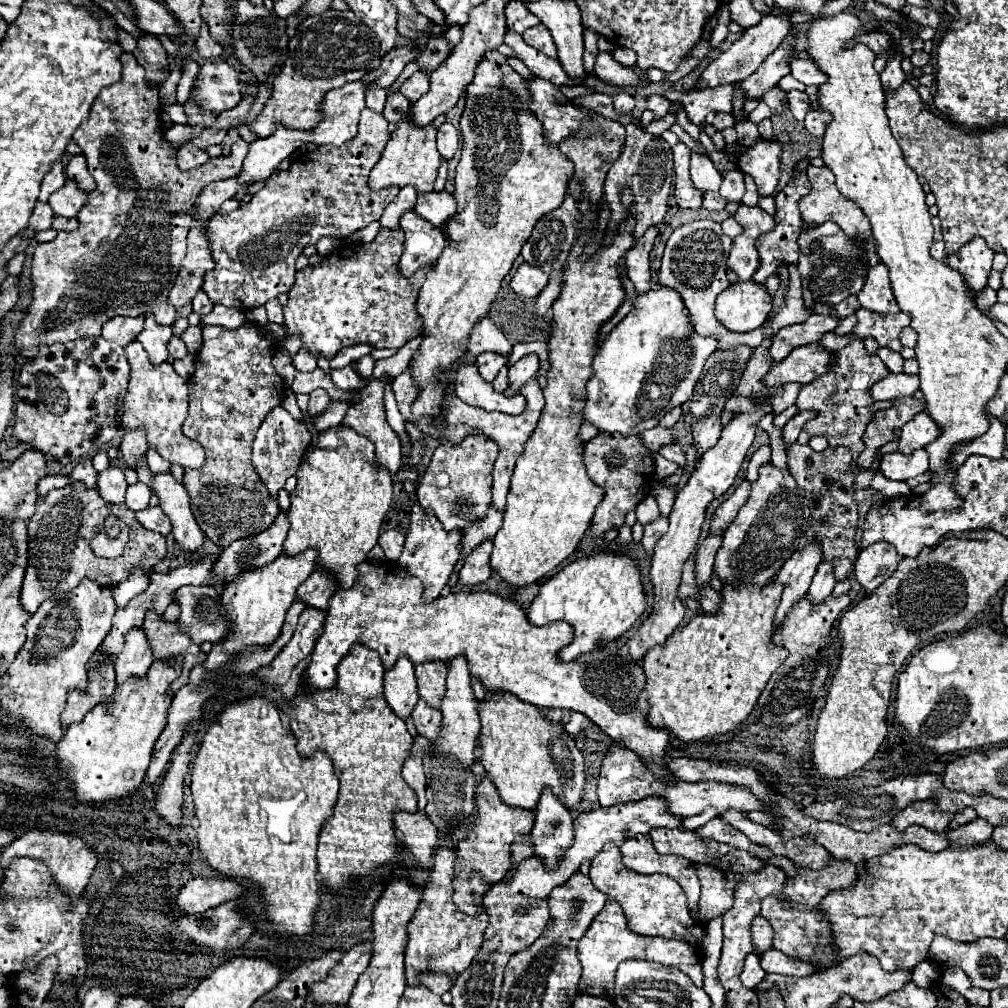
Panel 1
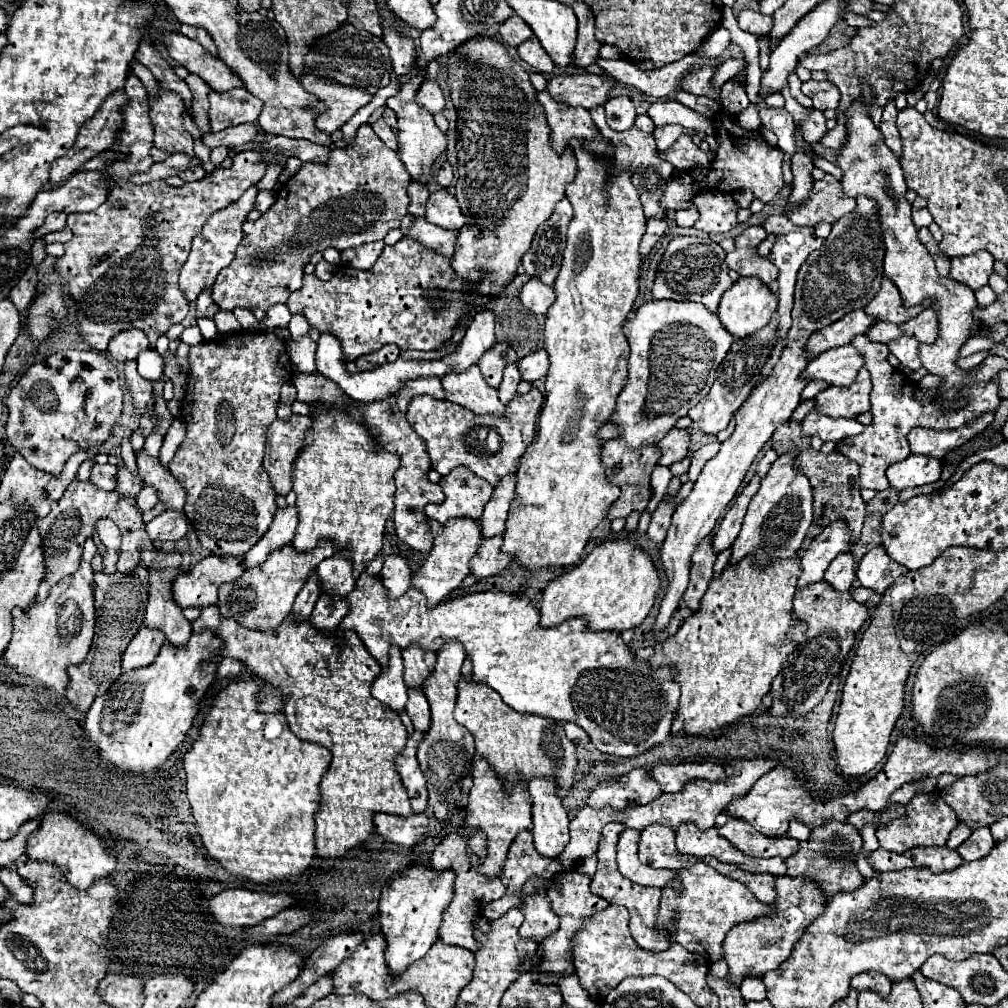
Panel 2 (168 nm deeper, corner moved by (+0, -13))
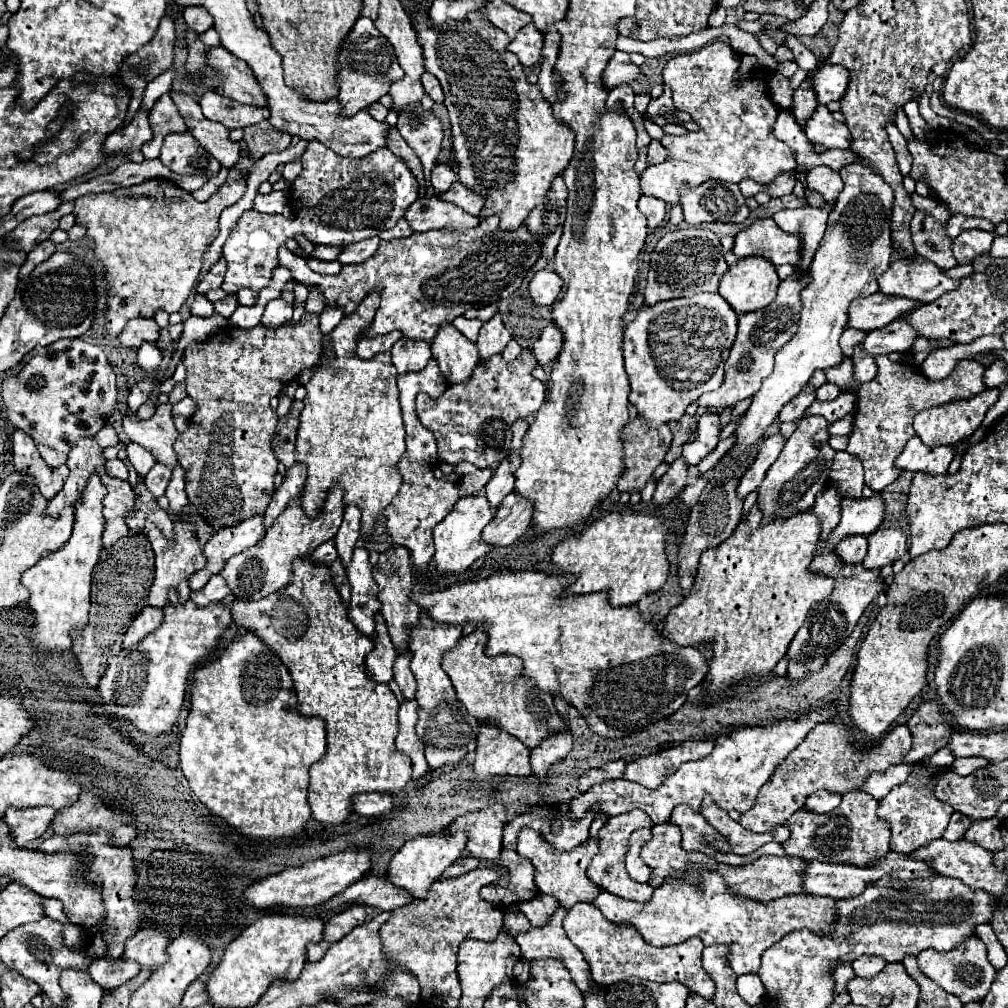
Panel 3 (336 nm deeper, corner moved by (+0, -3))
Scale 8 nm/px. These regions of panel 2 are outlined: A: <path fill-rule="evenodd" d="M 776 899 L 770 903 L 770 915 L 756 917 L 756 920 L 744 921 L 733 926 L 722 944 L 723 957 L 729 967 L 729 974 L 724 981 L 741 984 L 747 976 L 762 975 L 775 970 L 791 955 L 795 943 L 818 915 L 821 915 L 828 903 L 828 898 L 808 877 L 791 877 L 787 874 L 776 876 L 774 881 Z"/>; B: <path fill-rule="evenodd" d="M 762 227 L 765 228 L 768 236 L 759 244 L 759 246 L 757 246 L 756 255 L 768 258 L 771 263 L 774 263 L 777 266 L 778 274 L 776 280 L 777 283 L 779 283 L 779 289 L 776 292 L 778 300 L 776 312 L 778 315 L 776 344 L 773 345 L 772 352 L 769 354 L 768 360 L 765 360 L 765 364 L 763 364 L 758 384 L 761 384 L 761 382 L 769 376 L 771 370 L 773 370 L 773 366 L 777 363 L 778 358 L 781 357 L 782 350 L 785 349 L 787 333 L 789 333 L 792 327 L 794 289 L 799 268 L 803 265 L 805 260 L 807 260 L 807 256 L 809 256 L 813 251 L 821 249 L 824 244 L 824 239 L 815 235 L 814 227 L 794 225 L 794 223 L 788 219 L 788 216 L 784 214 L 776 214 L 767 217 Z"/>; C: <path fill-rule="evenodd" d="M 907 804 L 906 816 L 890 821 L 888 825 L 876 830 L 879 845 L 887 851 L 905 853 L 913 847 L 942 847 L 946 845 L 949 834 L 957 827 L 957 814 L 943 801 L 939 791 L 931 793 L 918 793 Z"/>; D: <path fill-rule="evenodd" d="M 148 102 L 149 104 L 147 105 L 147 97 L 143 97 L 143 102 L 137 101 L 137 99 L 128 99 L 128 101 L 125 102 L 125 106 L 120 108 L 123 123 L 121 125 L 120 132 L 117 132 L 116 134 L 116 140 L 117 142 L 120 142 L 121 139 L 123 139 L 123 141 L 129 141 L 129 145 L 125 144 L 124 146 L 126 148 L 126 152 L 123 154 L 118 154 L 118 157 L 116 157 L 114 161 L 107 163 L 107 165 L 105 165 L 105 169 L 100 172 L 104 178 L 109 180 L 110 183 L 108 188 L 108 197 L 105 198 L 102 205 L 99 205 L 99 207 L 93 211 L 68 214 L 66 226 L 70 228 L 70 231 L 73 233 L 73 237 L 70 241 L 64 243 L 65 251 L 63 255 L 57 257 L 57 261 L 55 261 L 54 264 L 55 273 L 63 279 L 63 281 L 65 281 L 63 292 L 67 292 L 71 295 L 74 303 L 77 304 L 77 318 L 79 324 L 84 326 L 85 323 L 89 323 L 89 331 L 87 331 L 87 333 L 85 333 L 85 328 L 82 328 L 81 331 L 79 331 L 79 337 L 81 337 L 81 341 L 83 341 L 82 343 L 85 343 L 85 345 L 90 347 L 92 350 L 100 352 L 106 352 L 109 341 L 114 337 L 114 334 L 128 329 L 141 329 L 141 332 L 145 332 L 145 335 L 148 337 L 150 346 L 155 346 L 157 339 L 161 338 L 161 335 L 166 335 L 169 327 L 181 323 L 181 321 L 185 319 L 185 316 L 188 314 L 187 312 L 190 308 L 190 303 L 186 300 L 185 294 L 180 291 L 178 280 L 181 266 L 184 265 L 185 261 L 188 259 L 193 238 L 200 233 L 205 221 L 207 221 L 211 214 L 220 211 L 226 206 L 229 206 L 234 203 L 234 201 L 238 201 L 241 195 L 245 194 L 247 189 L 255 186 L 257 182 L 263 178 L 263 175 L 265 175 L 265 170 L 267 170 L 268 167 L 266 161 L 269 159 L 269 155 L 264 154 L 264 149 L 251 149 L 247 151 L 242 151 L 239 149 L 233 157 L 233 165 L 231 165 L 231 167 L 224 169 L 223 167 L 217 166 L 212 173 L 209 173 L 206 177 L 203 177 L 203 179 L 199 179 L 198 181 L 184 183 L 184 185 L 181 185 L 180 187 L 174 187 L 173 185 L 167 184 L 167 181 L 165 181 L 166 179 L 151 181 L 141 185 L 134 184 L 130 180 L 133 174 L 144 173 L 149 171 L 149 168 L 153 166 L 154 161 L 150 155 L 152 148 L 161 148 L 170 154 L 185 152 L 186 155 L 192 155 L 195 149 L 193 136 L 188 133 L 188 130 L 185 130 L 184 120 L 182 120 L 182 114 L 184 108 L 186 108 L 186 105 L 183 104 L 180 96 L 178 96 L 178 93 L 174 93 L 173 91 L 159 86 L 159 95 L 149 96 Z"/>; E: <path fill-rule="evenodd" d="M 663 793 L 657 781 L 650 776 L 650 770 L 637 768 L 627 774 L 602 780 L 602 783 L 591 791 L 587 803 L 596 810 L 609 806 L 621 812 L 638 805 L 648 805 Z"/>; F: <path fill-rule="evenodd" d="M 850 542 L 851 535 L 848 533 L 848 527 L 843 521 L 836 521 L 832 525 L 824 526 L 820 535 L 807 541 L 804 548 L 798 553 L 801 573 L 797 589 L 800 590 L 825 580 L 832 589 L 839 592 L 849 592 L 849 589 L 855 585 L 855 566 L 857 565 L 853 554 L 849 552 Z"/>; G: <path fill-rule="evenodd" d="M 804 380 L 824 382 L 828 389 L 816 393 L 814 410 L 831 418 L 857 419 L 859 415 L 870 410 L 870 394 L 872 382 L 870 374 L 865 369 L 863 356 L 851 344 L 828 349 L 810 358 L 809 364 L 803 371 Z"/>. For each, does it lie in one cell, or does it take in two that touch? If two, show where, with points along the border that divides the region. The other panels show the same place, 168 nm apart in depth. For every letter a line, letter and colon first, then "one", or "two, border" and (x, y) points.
A: one
B: two, border (768, 234), (771, 232), (776, 237), (768, 258)
C: one
D: two, border (148, 105), (148, 114), (153, 128), (154, 147)
E: one
F: two, border (848, 549), (841, 552), (826, 567), (822, 576), (823, 579)
G: two, border (864, 366), (857, 372), (854, 380), (848, 386), (828, 386)

